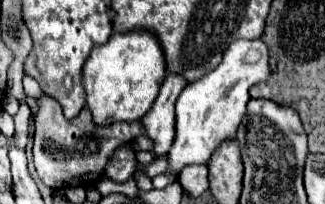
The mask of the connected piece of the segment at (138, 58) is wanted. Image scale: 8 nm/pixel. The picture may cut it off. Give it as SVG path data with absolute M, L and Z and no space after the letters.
M133 30L127 34L111 34L111 38L105 44L95 46L91 50L91 56L83 66L83 88L87 92L87 108L91 110L93 122L97 126L109 126L113 122L133 122L143 118L155 102L165 76L165 56L157 38L151 32Z

